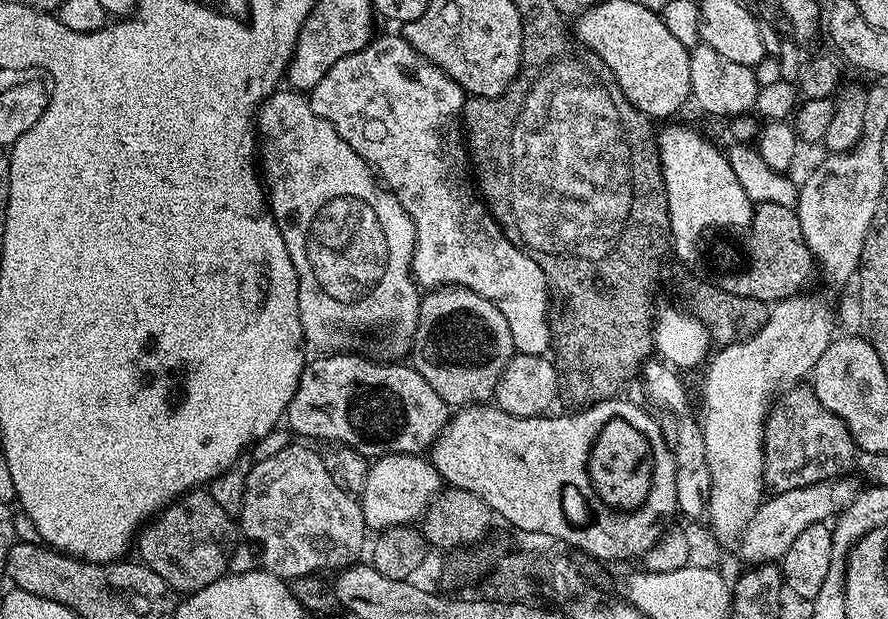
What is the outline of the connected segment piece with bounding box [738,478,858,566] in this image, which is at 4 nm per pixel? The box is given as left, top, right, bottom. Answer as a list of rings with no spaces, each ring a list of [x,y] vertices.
[[[841,478],[814,482],[814,486],[802,486],[798,490],[786,490],[769,495],[761,503],[760,508],[750,518],[746,530],[740,535],[738,549],[740,556],[748,566],[783,561],[786,550],[790,550],[790,542],[806,530],[806,526],[823,524],[840,515],[846,506],[856,497],[858,484],[855,479]]]

